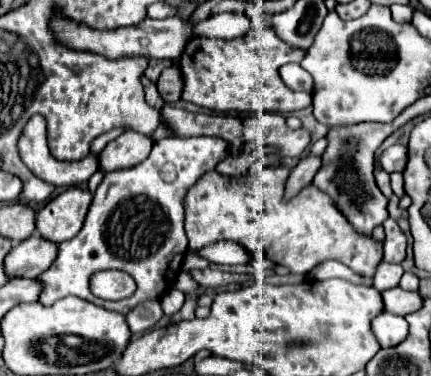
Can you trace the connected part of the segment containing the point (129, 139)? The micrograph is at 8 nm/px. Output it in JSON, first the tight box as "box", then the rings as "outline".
{"box":[98,132,152,174],"outline":[[[124,132],[98,154],[98,170],[108,174],[114,170],[132,168],[148,156],[150,148],[152,148],[152,138],[136,132]]]}

